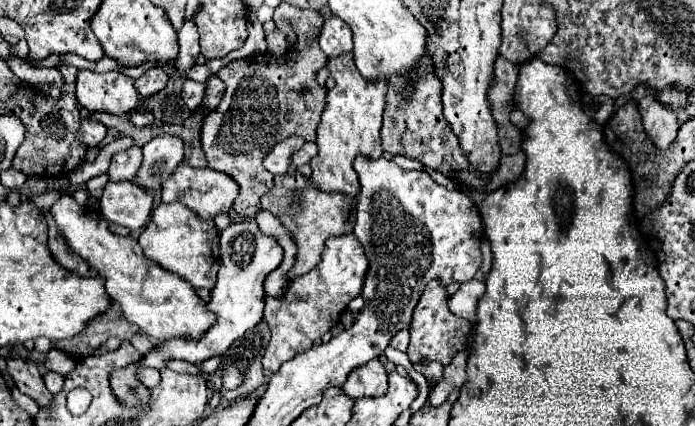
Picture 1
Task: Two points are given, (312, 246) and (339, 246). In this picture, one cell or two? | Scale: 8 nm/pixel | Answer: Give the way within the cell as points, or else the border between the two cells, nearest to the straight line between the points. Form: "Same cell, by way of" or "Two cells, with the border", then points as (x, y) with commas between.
Two cells, with the border (290, 281), (305, 275), (318, 265), (326, 241), (330, 237), (353, 234)

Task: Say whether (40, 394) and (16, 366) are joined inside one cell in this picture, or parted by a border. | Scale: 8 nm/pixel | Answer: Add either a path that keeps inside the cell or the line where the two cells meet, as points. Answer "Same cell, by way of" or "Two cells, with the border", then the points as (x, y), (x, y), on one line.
Same cell, by way of (26, 375), (25, 369)

